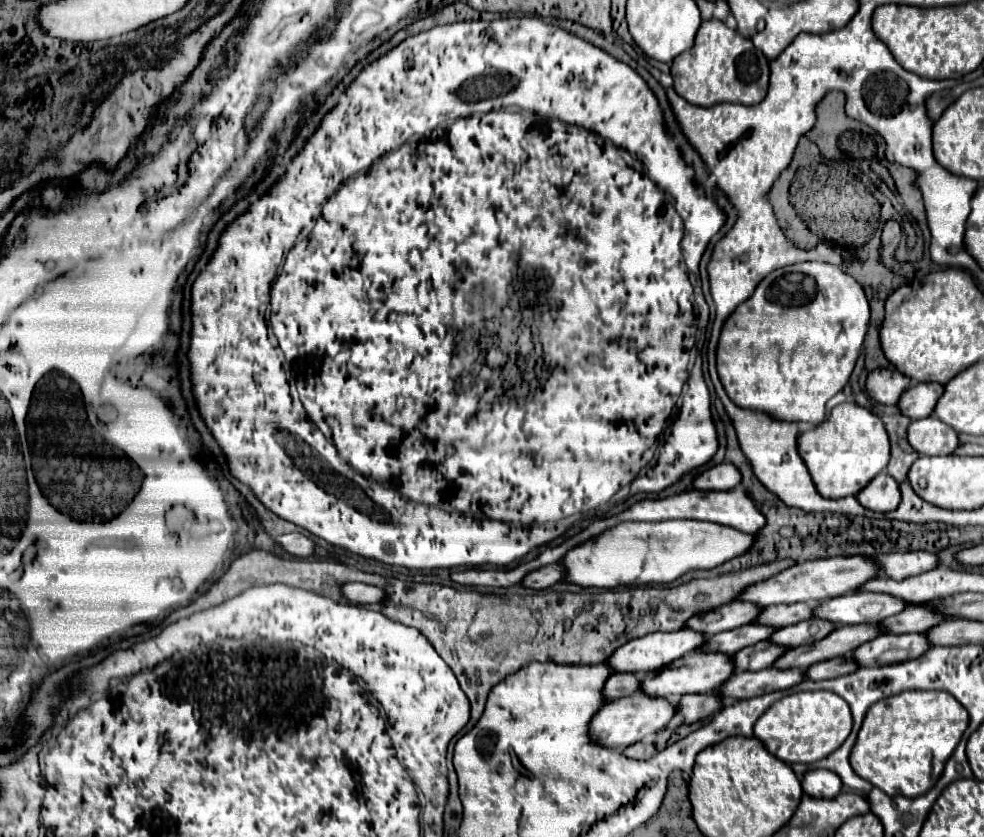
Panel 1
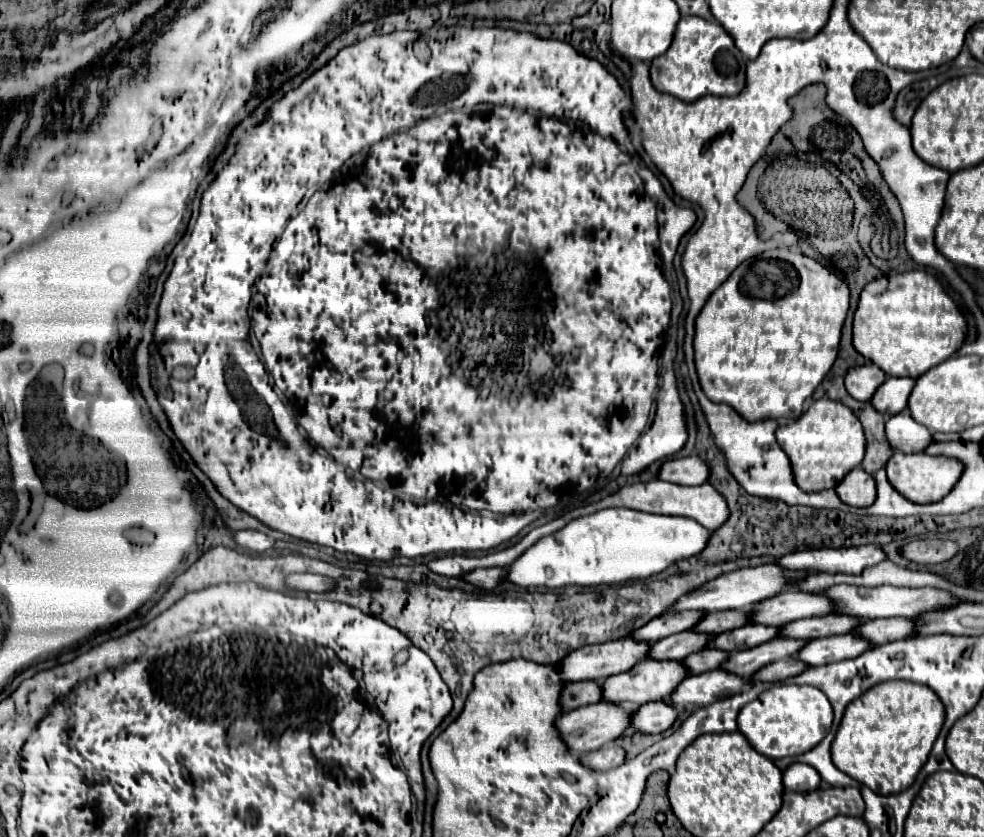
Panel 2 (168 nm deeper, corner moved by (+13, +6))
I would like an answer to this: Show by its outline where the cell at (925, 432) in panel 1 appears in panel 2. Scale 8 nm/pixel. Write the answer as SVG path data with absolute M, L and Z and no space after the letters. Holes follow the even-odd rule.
M903 411L901 415L893 415L887 421L885 433L891 447L899 449L901 453L925 451L933 441L933 435L929 433L929 429L921 427L921 423L917 423L907 411Z

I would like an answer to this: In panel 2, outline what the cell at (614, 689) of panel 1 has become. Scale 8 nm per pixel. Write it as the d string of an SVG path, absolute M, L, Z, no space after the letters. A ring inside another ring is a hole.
M579 681L579 683L567 683L561 693L561 709L563 713L577 709L587 703L601 701L601 683L597 681Z

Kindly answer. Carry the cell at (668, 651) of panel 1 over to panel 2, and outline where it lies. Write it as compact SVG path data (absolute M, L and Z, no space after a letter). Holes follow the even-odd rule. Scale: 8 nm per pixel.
M623 637L623 639L613 639L607 643L597 643L597 645L585 645L581 649L575 649L571 655L567 655L561 665L561 677L565 681L583 681L583 679L595 679L595 681L605 681L609 675L617 675L621 671L629 671L637 661L649 657L649 643L645 641L635 641L633 637Z

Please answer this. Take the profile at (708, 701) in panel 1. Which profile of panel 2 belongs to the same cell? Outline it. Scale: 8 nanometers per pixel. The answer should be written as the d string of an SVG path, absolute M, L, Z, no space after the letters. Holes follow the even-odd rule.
M653 701L641 705L633 717L631 723L641 733L663 733L667 731L677 719L677 709L671 703L665 701Z

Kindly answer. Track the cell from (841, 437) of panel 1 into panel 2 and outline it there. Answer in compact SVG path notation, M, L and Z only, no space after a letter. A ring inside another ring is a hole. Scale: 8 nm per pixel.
M829 397L817 399L807 413L803 413L799 419L781 425L775 433L779 447L787 453L795 483L803 491L825 491L831 487L837 487L837 483L857 465L861 465L861 459L865 457L865 433L855 417L855 413Z

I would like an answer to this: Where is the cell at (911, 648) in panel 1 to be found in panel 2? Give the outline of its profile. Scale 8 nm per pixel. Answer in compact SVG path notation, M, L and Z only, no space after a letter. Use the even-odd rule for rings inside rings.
M847 633L847 635L831 635L831 637L821 637L813 639L809 645L805 645L799 651L799 659L807 665L829 665L845 659L853 659L875 645L869 643L865 637Z

